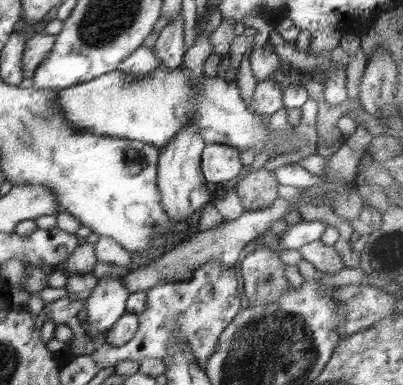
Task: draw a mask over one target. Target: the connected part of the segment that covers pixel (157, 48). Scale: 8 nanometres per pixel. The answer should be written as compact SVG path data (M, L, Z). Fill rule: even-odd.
M184 17L170 21L156 39L153 51L160 61L159 68L176 68L183 61L187 51L184 48Z

